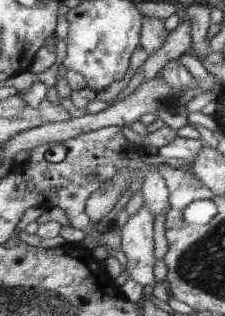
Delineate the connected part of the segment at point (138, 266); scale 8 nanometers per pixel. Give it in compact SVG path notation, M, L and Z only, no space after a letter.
M143 204L141 209L122 228L121 245L119 249L127 258L127 266L124 270L128 272L132 280L146 286L156 286L154 277L154 229L155 217Z

